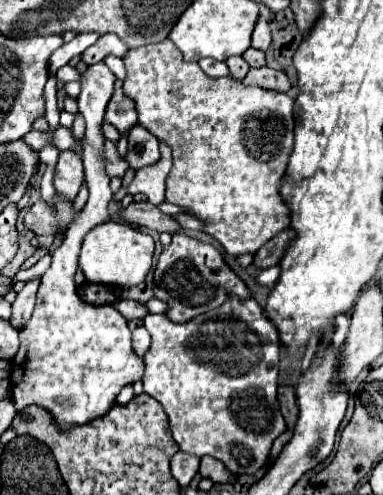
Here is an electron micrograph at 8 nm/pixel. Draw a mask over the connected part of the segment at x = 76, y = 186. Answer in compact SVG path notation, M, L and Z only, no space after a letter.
M60 152L58 164L56 164L56 174L54 174L54 186L62 200L74 200L84 184L84 167L82 158L72 152Z

